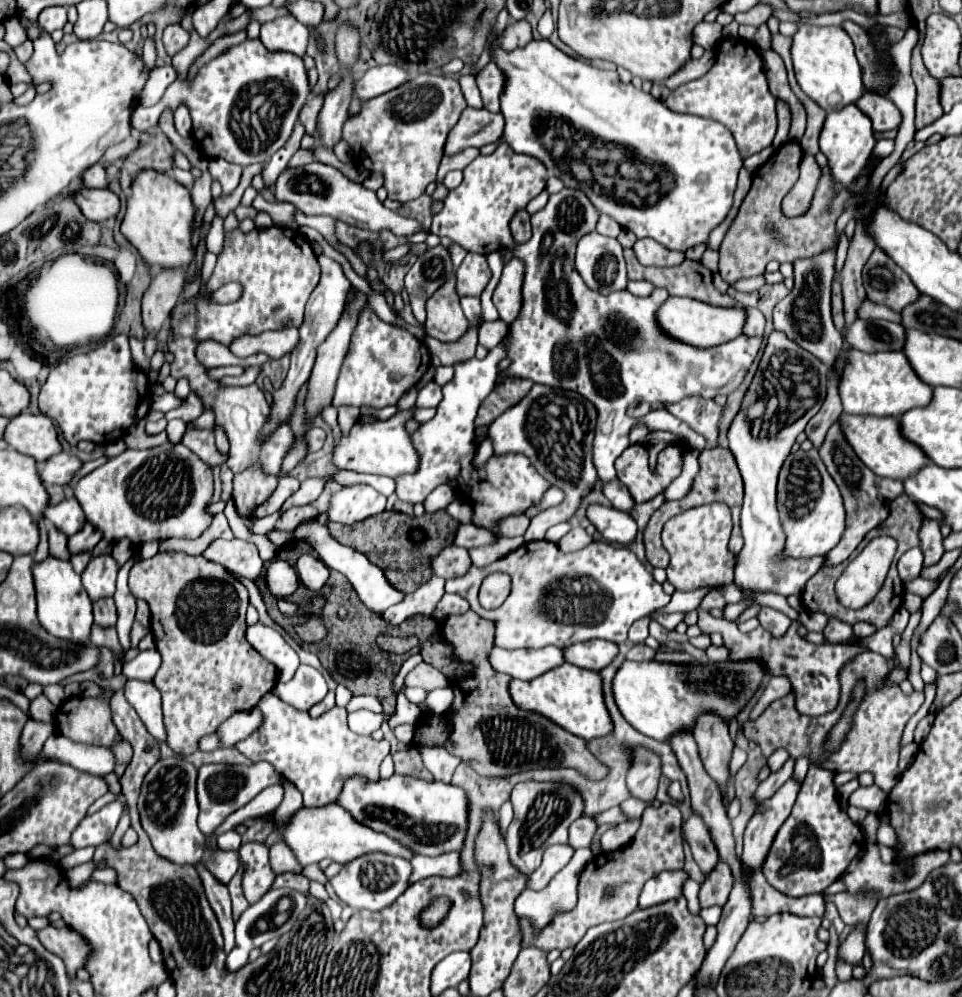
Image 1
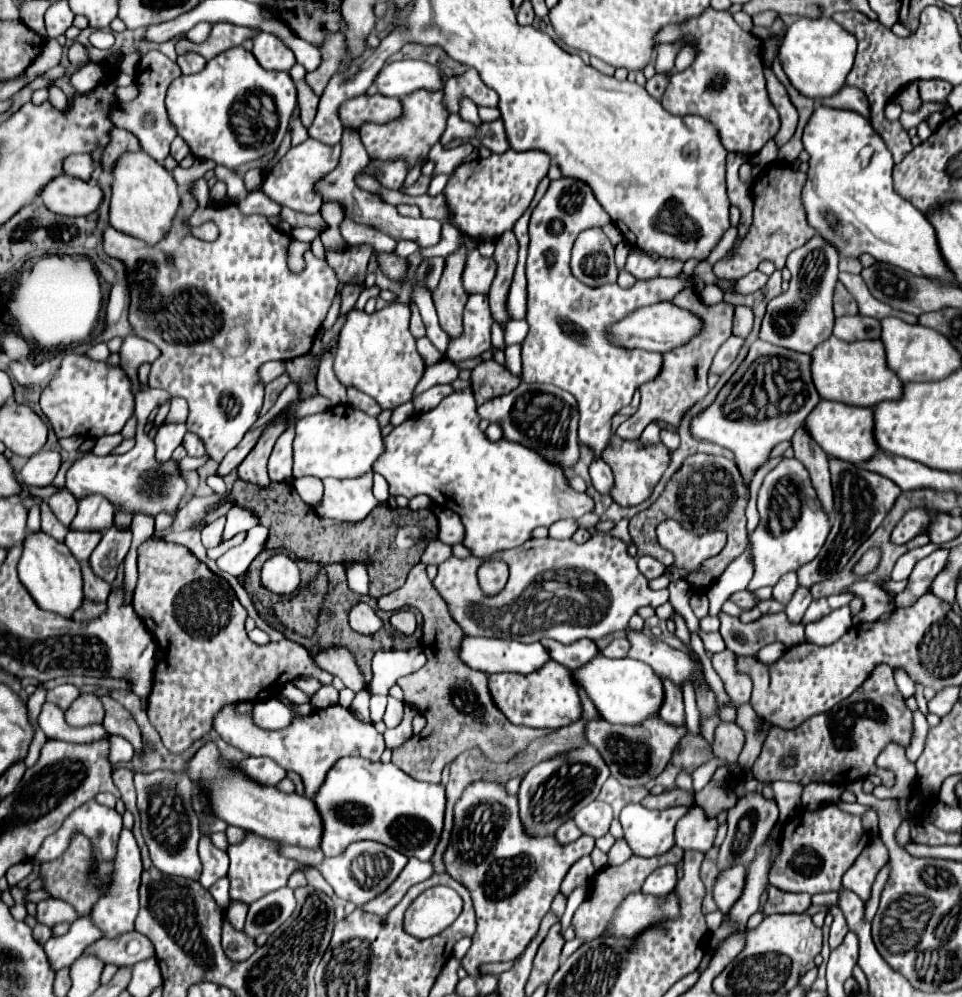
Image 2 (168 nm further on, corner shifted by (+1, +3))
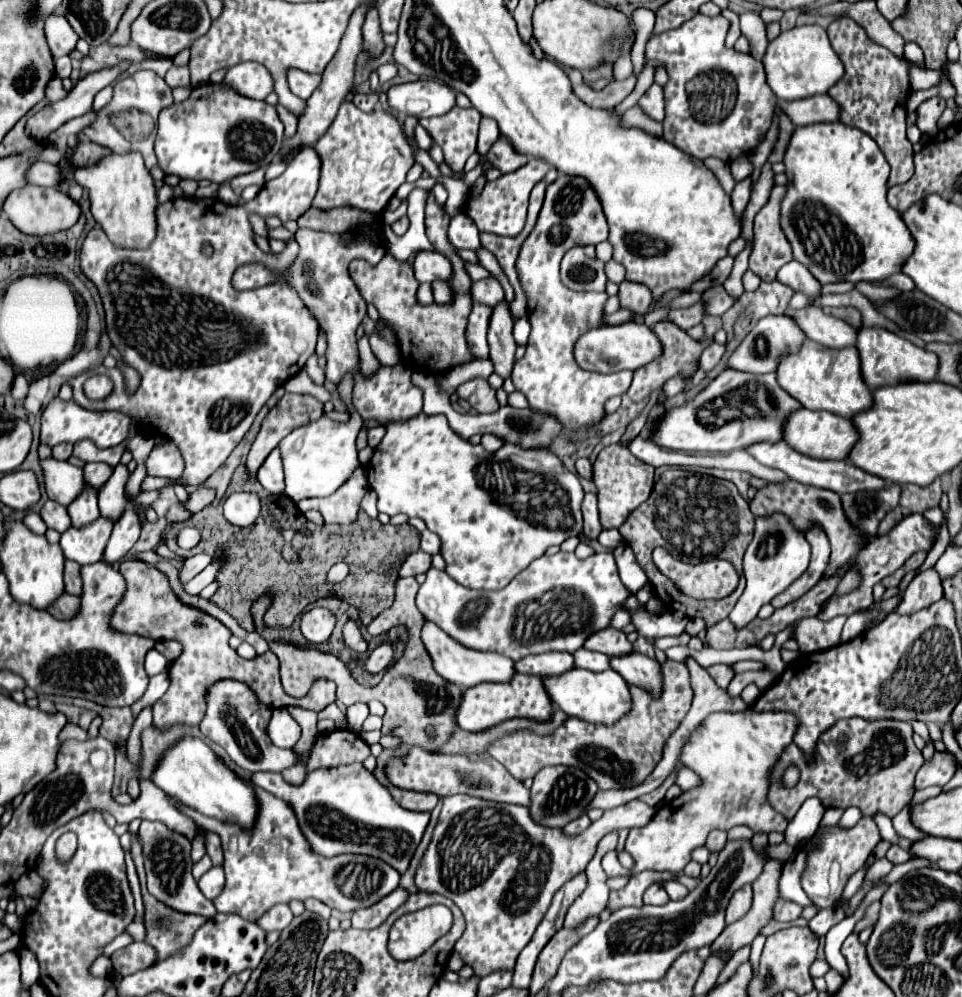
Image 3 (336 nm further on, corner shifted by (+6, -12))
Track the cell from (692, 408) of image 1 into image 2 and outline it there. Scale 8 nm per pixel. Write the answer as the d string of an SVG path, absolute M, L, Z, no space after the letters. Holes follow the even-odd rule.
M684 289L682 293L678 293L676 305L694 313L702 321L702 329L700 329L698 337L690 339L684 347L680 345L678 349L672 349L670 353L662 353L662 369L660 369L658 377L654 381L648 381L646 385L638 387L638 391L640 391L638 411L616 429L618 437L622 437L622 439L638 439L642 435L642 431L646 429L646 425L654 423L654 421L666 421L666 423L678 425L682 415L688 411L688 407L692 407L696 401L700 401L708 393L706 375L712 365L712 359L714 359L718 347L732 335L734 305L722 301L718 305L704 307L700 303L698 293L692 289Z

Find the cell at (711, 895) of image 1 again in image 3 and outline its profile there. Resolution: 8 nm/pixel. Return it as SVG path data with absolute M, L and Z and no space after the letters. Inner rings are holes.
M745 884L741 890L737 890L731 900L729 900L729 906L725 910L725 921L729 925L745 916L751 908L751 884Z

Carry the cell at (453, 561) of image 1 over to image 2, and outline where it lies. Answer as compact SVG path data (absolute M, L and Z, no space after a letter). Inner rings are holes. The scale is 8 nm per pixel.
M434 539L434 541L430 541L430 543L426 545L426 549L424 549L420 561L426 563L426 565L440 565L440 563L446 561L450 555L452 555L450 545L446 545L446 543Z

